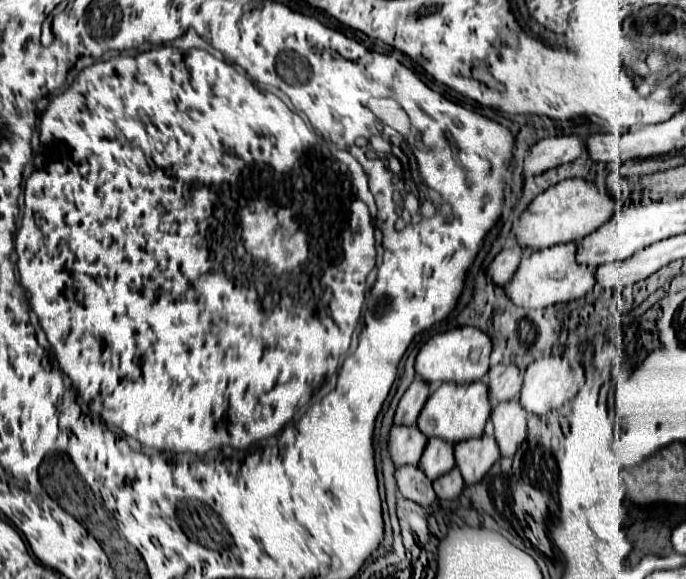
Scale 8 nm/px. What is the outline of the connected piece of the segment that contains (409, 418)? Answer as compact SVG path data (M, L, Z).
M416 378L410 384L410 388L406 390L406 394L402 396L402 400L398 404L398 410L396 410L394 422L404 424L404 426L414 426L428 396L430 396L430 384L422 378Z

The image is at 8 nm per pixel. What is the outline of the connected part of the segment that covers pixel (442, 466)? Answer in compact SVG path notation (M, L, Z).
M430 438L426 444L426 450L422 454L420 468L430 480L438 480L440 476L448 474L450 470L456 468L456 458L454 458L454 444L440 440L440 438Z

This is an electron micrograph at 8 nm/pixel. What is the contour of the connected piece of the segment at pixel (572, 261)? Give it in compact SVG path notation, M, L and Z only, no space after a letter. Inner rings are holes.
M578 242L556 244L550 248L532 252L530 258L522 262L514 278L506 284L506 292L510 294L510 300L526 308L546 308L550 304L584 298L592 288L596 288L598 286L596 272L594 268L588 268L586 264L580 264L576 260L576 252L578 252L576 244Z

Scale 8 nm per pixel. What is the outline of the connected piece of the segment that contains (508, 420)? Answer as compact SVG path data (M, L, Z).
M510 400L510 402L500 402L498 406L494 406L490 420L494 424L496 440L498 440L496 432L502 432L500 440L498 440L500 452L502 454L512 454L514 450L510 446L514 446L514 444L508 444L508 442L516 440L516 438L518 438L518 442L522 442L526 438L528 414L524 412L524 408L520 408L518 400Z

